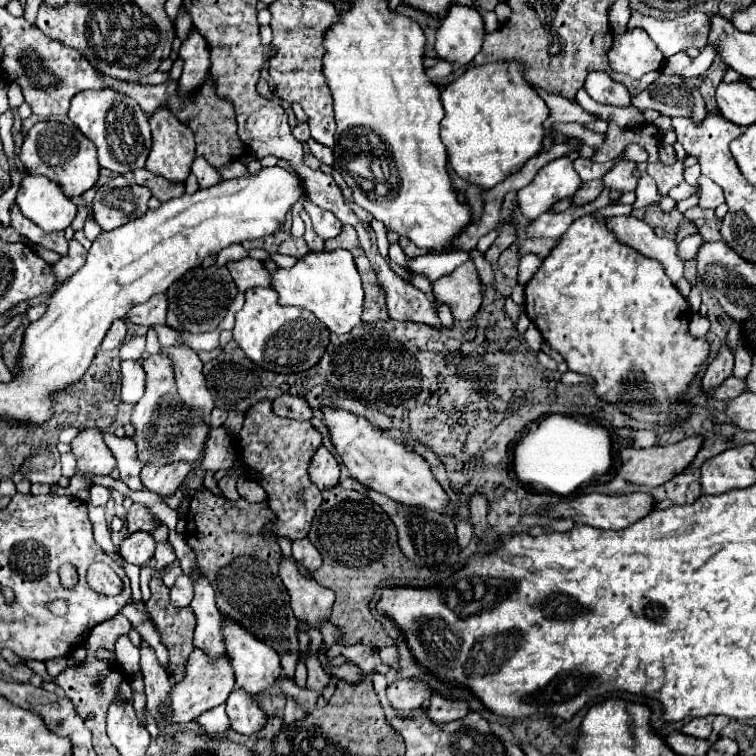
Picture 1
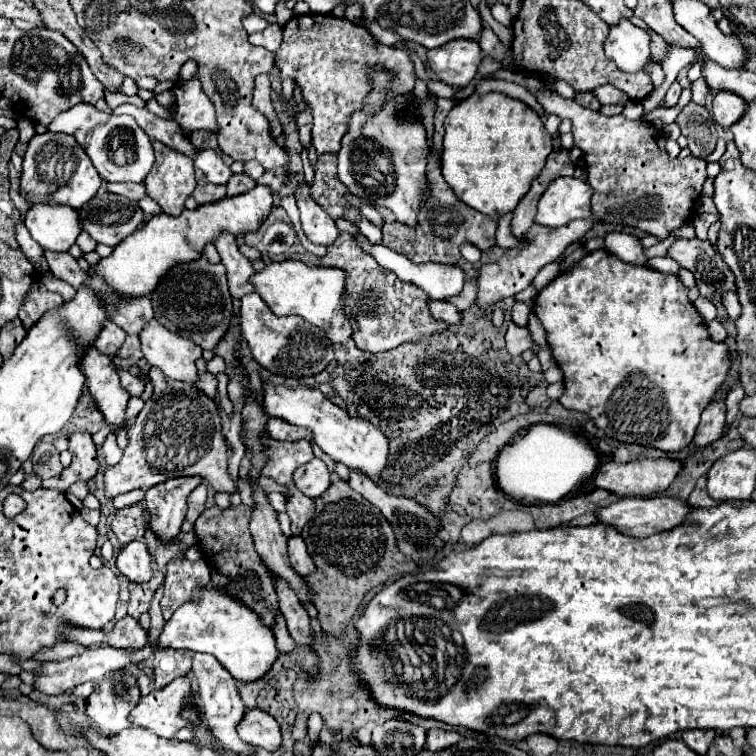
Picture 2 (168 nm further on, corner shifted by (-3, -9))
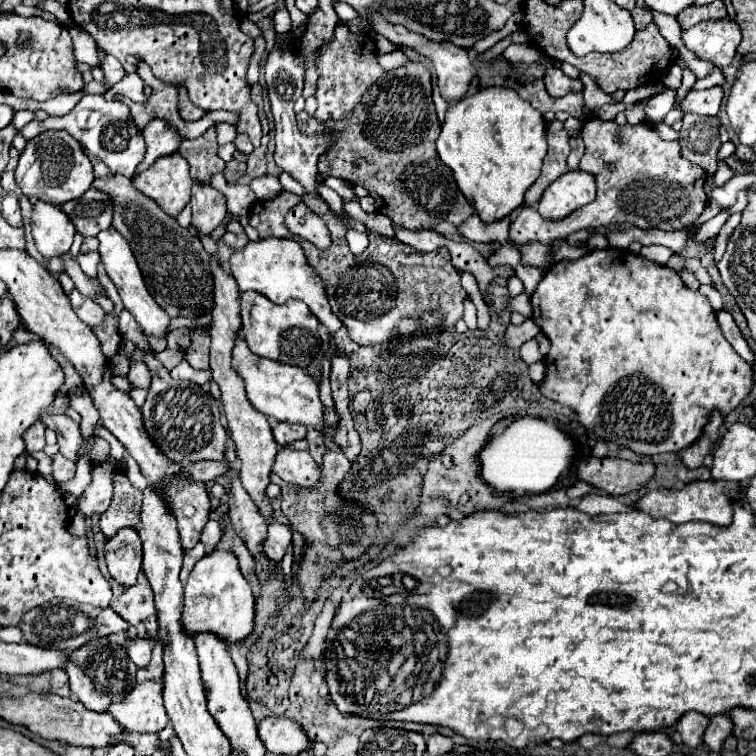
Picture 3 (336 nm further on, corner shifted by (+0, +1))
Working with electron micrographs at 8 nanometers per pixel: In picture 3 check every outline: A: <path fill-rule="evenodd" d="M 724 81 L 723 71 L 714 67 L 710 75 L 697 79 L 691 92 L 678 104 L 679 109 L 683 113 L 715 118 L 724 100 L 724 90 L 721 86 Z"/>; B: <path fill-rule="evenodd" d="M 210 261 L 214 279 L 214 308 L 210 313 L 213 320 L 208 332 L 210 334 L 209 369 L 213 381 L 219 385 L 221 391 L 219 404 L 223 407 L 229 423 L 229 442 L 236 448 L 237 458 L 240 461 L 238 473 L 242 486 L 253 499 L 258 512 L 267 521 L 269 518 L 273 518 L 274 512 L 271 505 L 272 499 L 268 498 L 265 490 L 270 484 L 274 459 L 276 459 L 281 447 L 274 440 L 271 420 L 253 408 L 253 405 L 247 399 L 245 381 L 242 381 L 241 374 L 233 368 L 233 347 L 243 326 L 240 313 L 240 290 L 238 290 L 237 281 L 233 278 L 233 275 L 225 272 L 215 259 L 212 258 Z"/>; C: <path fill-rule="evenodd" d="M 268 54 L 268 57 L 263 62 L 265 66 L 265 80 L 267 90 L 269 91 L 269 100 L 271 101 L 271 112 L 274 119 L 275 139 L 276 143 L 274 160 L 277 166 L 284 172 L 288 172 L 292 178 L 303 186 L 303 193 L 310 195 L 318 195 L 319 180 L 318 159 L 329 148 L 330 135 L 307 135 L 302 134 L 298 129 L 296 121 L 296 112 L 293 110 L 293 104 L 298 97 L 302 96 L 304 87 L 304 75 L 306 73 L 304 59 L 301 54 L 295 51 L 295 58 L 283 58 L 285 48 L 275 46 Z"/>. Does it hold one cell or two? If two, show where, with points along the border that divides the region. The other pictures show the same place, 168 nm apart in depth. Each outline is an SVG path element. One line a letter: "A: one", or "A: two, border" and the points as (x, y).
A: two, border (720, 86), (713, 85), (705, 89), (691, 89)
B: one
C: one

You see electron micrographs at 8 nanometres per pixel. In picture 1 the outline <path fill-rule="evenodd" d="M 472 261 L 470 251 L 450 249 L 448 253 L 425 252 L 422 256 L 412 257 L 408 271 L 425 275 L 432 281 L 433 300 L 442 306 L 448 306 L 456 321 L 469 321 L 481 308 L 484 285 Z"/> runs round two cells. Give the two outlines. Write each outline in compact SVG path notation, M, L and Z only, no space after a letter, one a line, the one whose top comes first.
M450 249L448 253L425 252L422 256L411 258L408 271L425 275L433 282L468 261L472 261L470 251Z
M474 261L465 262L449 275L443 275L432 282L433 300L442 306L448 306L456 321L469 321L481 308L485 287L475 267Z

